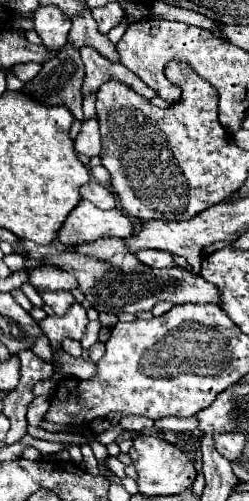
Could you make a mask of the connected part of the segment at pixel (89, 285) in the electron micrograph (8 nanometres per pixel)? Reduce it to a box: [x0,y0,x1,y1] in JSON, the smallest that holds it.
[17,237,221,313]

